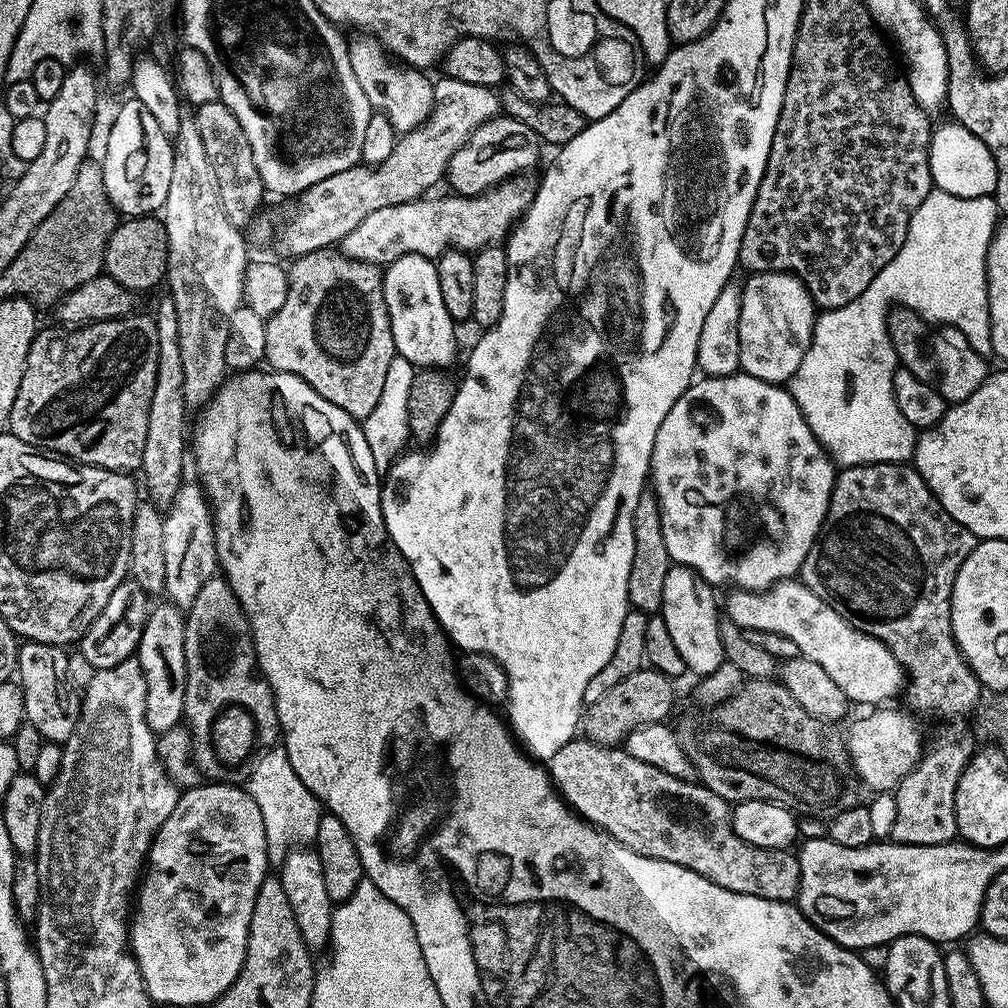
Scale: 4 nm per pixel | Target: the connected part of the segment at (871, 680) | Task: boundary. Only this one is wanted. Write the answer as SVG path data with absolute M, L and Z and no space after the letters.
M799 579L779 580L773 588L766 588L762 592L748 592L745 588L738 588L729 593L726 606L724 605L725 615L729 619L742 629L766 630L792 639L798 645L800 655L810 662L818 662L818 666L822 666L822 670L834 678L834 682L842 689L842 694L846 694L853 705L880 706L891 701L888 700L891 696L896 696L899 692L901 695L906 684L906 673L891 650L880 640L850 626L850 622L838 614L838 610L822 602L822 598L818 598L818 594L814 594L814 590L807 588Z

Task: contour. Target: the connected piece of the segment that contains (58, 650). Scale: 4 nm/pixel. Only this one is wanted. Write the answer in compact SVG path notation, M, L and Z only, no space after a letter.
M28 642L18 652L18 683L24 695L24 719L44 736L45 741L58 745L70 738L80 717L81 697L66 679L68 658L69 653L59 644Z

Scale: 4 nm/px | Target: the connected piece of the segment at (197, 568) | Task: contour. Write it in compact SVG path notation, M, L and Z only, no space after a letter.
M185 482L180 485L178 494L174 502L163 513L163 557L166 560L166 580L163 595L167 603L175 604L181 610L187 610L198 598L198 590L210 582L212 576L217 575L218 561L216 558L216 525L214 523L214 513L212 505L208 503L207 496L204 495L204 489L196 482Z

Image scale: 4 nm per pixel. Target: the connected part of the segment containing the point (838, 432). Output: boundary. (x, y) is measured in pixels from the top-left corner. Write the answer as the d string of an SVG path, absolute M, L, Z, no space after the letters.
M934 190L925 198L922 206L918 206L914 218L910 218L910 230L906 234L906 242L902 242L902 250L898 250L898 254L894 254L892 261L876 275L874 282L870 282L870 286L866 286L866 290L862 290L862 294L858 294L858 298L854 302L850 302L841 308L830 308L821 311L817 315L816 325L812 331L812 341L806 350L806 358L802 358L802 366L798 366L798 370L792 376L790 391L794 402L798 402L798 410L802 410L802 414L814 434L814 438L818 438L818 442L822 445L825 452L828 453L833 464L840 468L853 468L859 464L902 464L912 460L912 455L916 449L918 430L914 426L910 426L910 422L906 422L906 417L902 414L902 410L898 410L898 402L894 402L894 374L898 367L898 361L894 346L890 342L890 334L888 333L890 306L914 306L916 313L924 321L932 323L933 320L933 325L951 326L962 330L962 334L966 334L966 338L972 343L974 350L980 356L988 358L993 355L992 323L990 322L990 310L988 309L986 258L988 257L988 247L992 241L992 235L995 234L998 227L996 216L998 217L998 209L995 195L983 196L982 198L958 198L957 196Z

